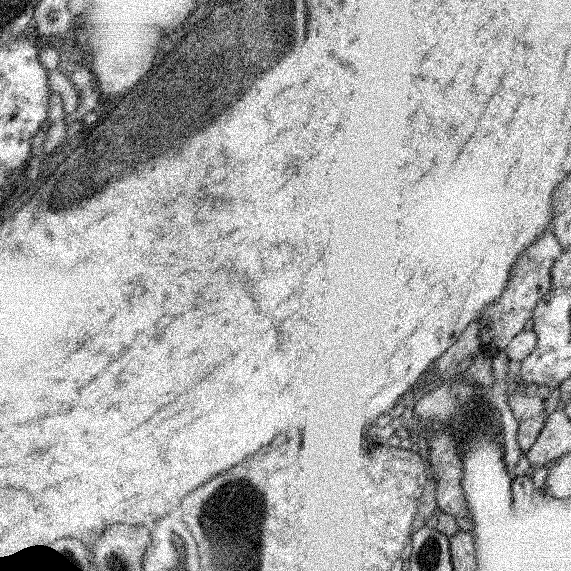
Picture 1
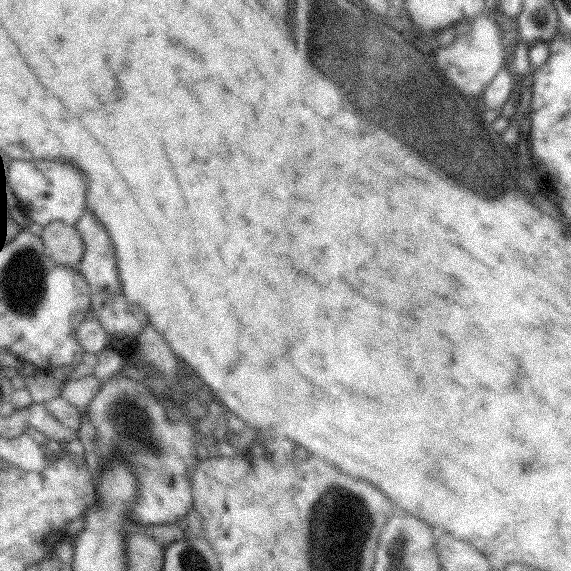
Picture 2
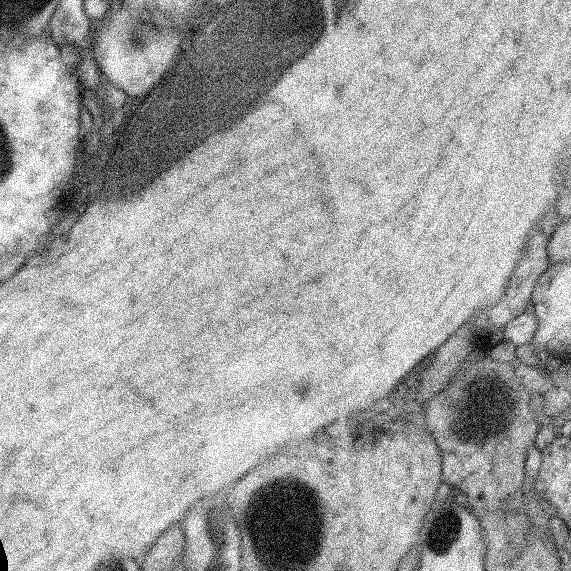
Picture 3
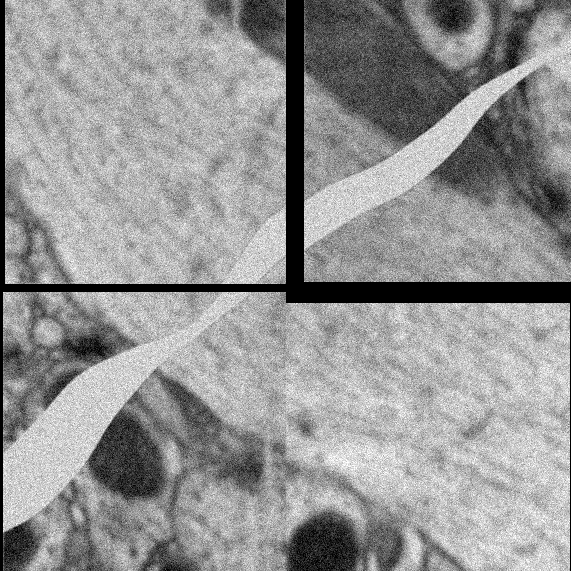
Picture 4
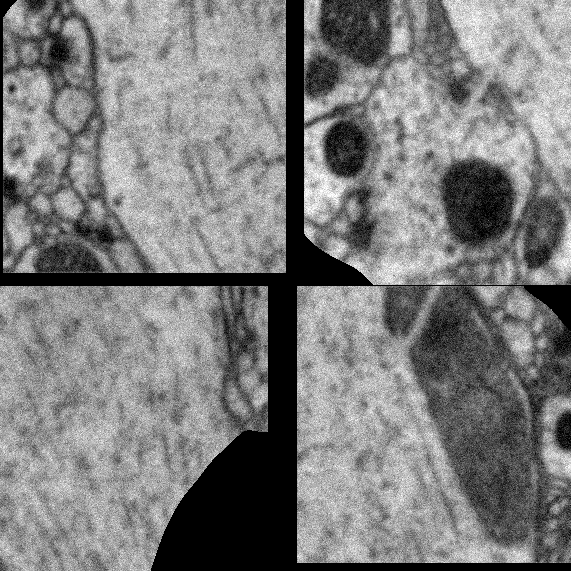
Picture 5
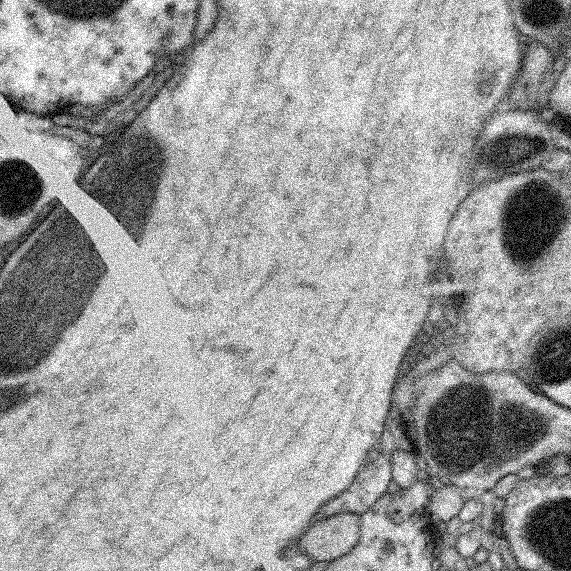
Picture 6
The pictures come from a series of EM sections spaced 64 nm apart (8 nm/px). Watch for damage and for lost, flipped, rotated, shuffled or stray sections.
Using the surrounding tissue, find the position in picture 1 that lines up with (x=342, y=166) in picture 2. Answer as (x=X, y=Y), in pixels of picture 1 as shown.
(x=241, y=177)

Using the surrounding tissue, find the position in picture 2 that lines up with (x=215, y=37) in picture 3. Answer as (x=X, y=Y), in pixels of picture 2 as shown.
(x=399, y=46)

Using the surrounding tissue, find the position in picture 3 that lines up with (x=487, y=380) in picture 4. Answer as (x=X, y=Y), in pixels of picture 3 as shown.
(x=131, y=346)

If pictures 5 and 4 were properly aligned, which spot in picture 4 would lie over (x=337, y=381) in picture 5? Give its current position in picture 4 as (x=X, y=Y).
(x=198, y=88)

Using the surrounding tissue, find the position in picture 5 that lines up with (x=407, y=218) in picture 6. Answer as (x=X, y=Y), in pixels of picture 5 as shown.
(x=564, y=103)

